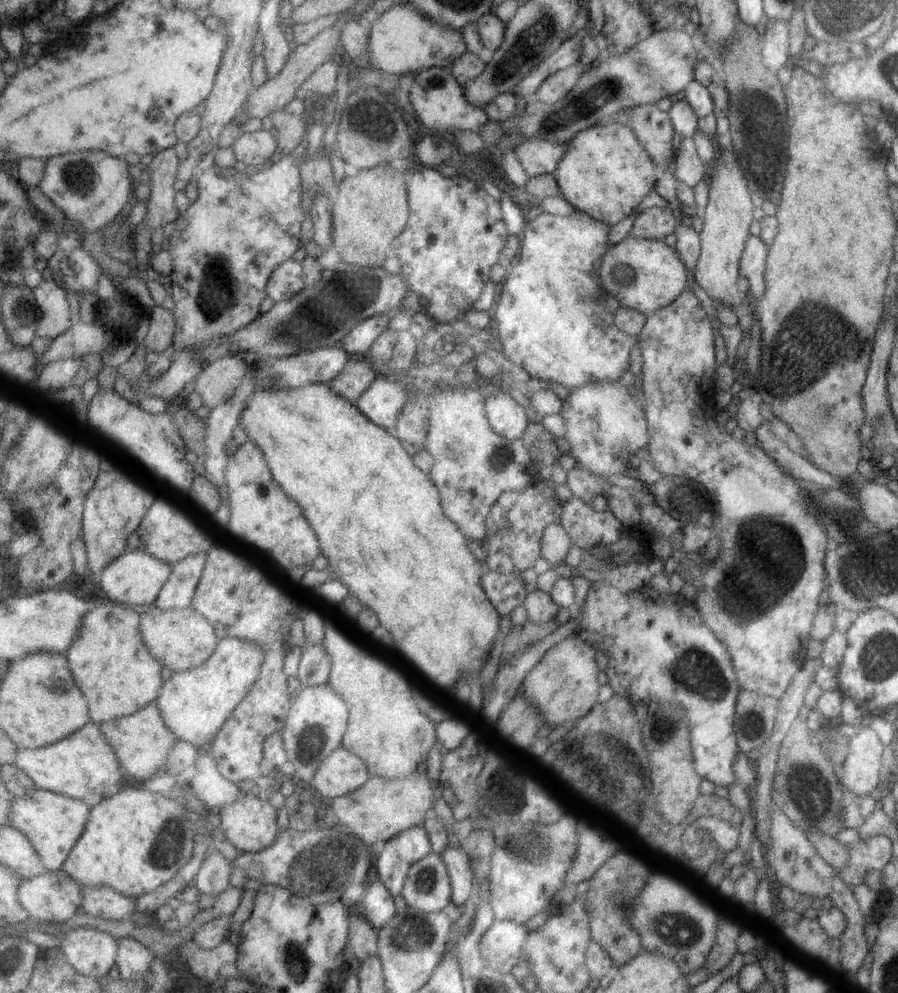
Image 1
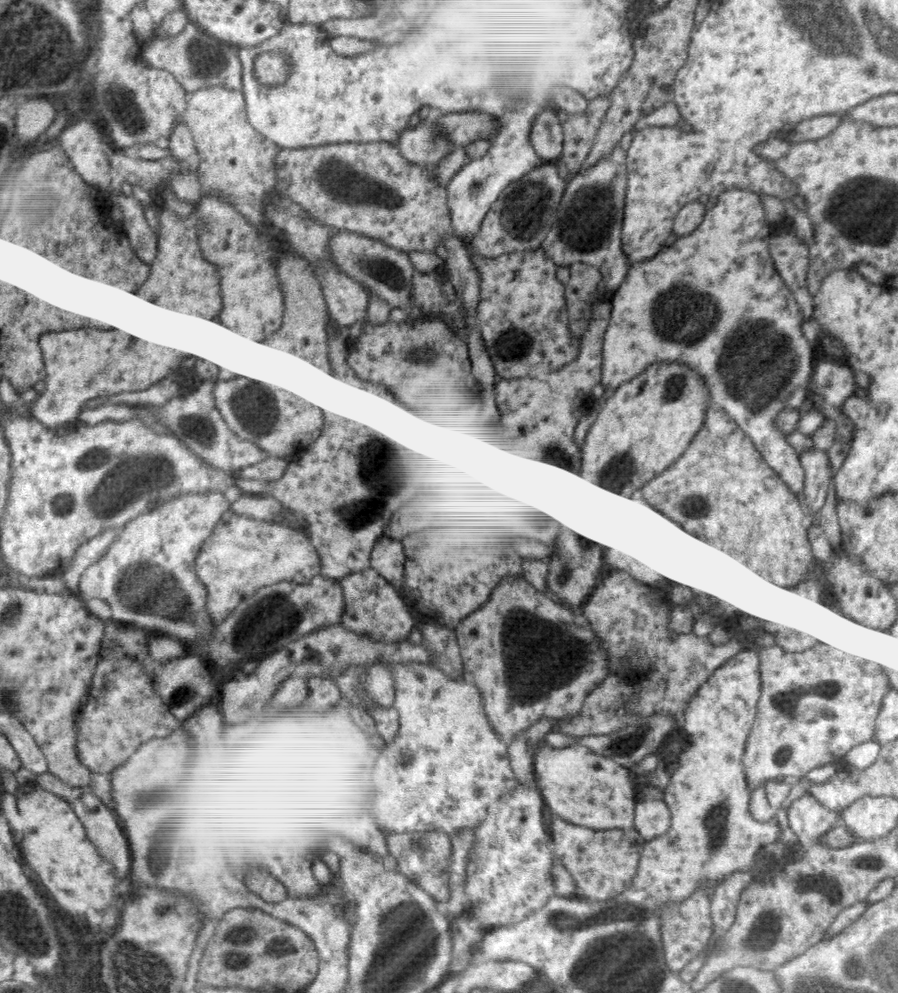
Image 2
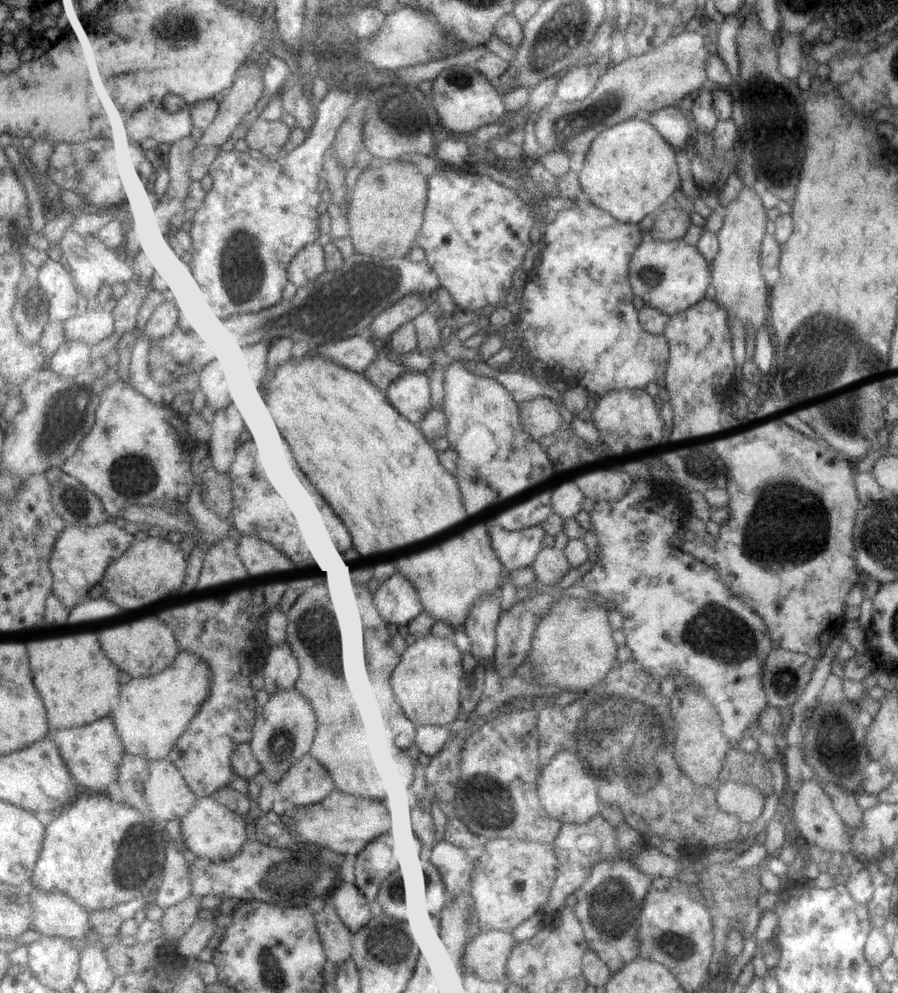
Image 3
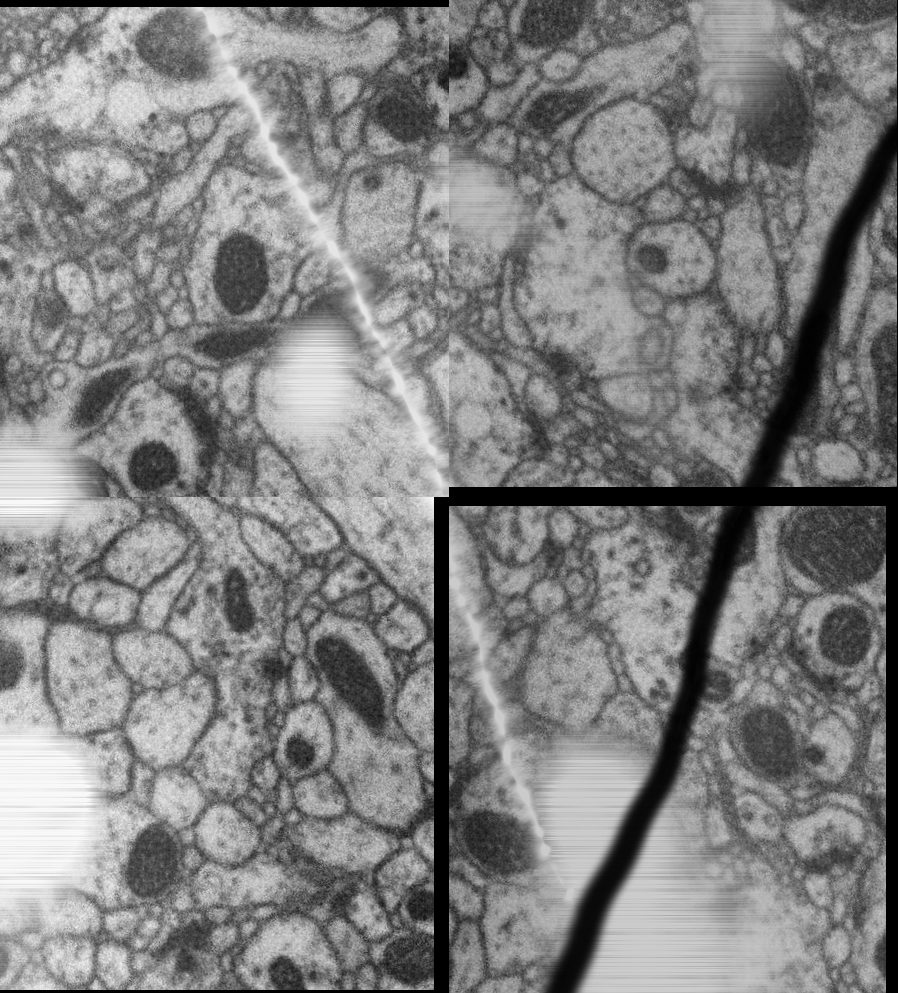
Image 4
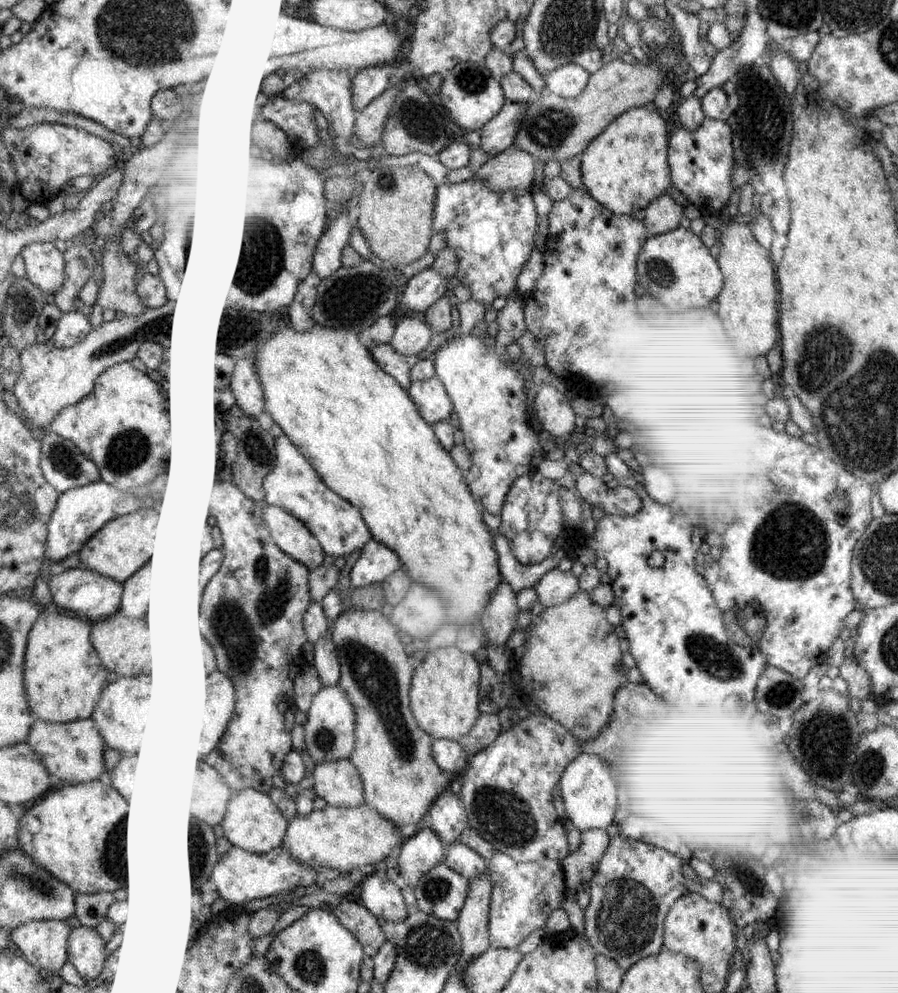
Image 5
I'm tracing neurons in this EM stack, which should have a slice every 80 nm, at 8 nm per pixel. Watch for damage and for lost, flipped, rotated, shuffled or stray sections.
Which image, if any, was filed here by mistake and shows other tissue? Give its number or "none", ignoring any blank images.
2

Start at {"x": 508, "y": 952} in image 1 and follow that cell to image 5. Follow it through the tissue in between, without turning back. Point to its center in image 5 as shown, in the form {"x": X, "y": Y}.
{"x": 489, "y": 975}

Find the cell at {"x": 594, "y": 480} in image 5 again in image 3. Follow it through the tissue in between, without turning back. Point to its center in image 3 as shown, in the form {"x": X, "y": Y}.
{"x": 601, "y": 486}

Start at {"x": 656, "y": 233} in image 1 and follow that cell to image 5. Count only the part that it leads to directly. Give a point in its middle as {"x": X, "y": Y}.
{"x": 662, "y": 216}

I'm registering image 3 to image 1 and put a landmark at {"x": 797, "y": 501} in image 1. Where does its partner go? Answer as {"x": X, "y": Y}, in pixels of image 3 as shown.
{"x": 819, "y": 473}

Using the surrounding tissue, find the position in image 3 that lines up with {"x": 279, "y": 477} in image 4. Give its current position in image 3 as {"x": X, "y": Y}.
{"x": 259, "y": 480}

